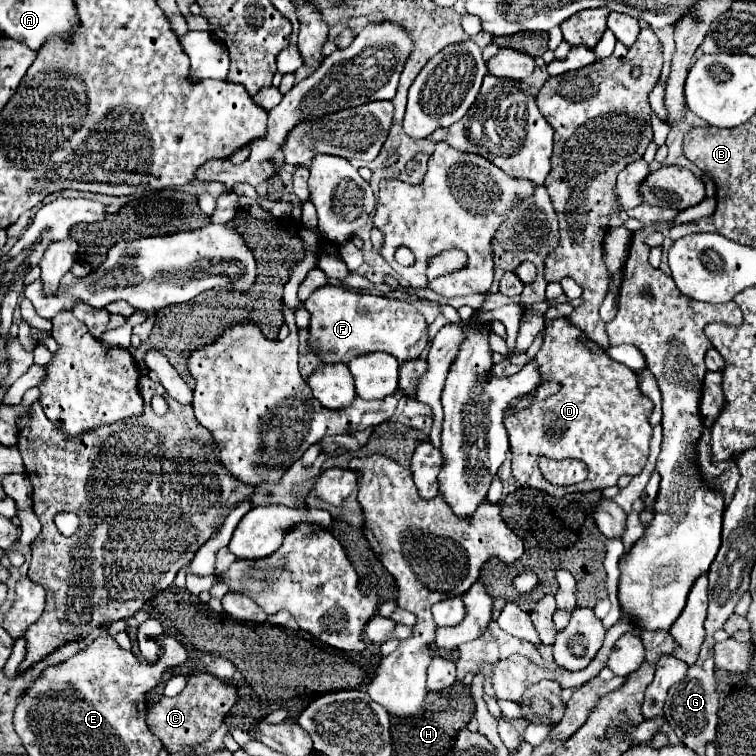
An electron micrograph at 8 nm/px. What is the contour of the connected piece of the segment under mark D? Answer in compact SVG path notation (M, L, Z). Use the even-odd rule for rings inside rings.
M567 318L545 320L543 330L545 336L535 354L535 362L541 370L541 382L557 382L559 392L545 400L533 400L535 390L531 390L509 404L505 428L509 432L513 454L513 478L523 488L537 488L545 494L565 496L615 486L623 474L639 474L649 456L649 440L653 434L649 414L653 412L653 402L641 394L637 374L611 360L605 350L591 342ZM555 444L557 460L577 458L587 464L589 476L585 482L561 488L543 478L537 458L553 456Z

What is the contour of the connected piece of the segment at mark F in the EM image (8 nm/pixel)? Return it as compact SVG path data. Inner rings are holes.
M327 284L309 296L305 308L311 314L309 346L325 364L347 364L353 358L369 352L387 352L399 362L405 362L419 358L429 344L425 316L407 300L373 296L369 292Z

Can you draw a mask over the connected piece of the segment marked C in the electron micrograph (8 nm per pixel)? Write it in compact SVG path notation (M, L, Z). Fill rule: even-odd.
M195 674L189 678L185 690L179 696L163 696L159 704L147 710L147 724L153 730L153 734L161 738L169 752L181 752L185 746L193 748L197 744L203 744L221 726L235 700L237 692L233 686L225 684L213 674Z

